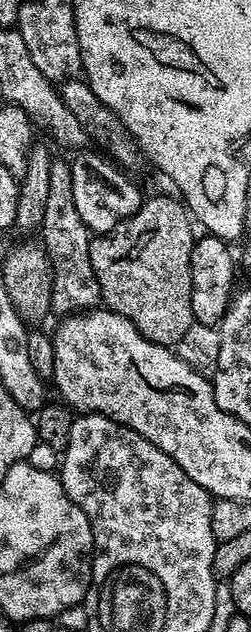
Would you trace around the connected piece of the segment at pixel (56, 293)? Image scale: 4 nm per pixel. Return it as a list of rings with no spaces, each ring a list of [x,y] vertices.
[[[52,160],[49,171],[49,199],[45,199],[45,215],[41,226],[41,240],[47,248],[53,271],[53,299],[51,313],[76,315],[90,311],[100,304],[97,275],[93,275],[93,263],[89,259],[89,243],[92,234],[81,223],[77,203],[73,203],[73,171],[66,160]]]

